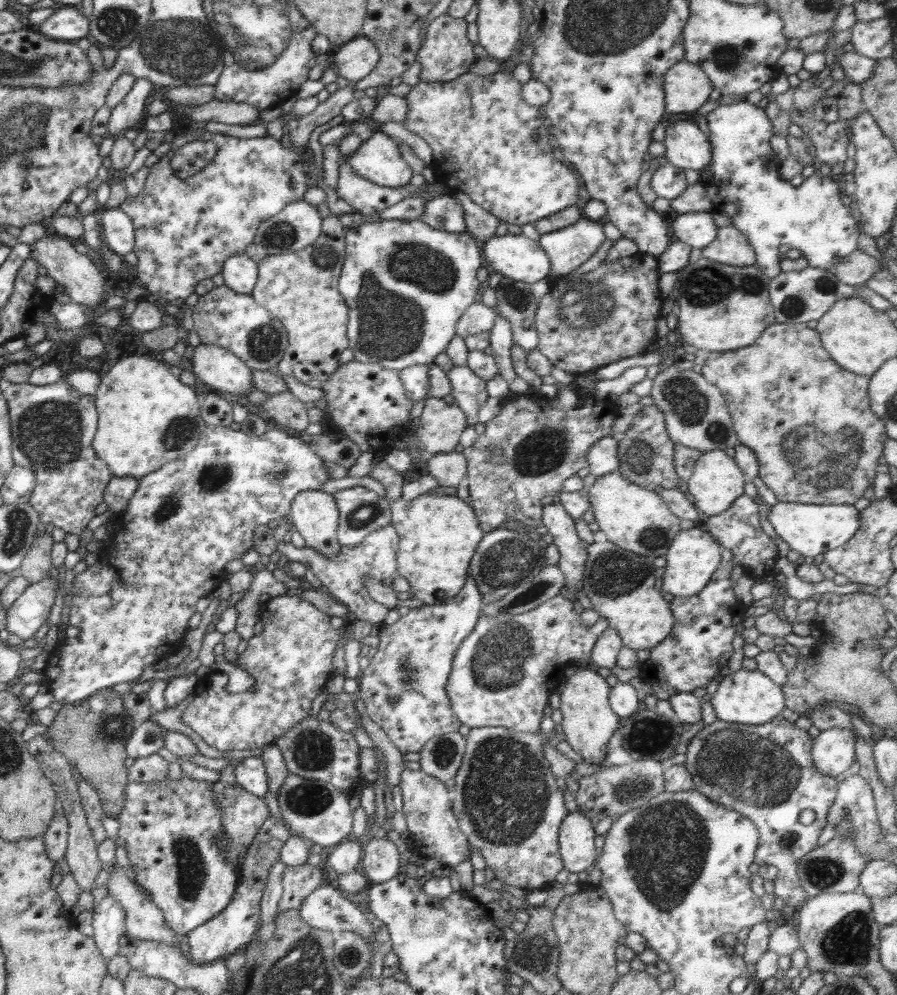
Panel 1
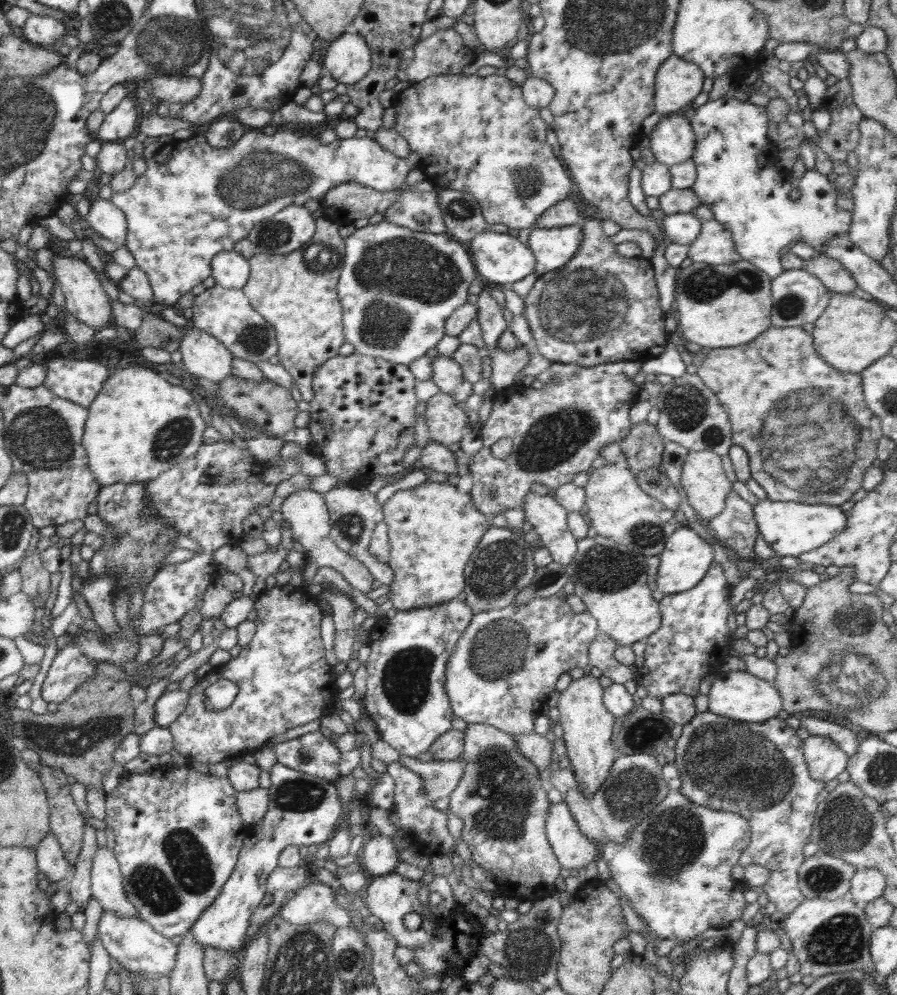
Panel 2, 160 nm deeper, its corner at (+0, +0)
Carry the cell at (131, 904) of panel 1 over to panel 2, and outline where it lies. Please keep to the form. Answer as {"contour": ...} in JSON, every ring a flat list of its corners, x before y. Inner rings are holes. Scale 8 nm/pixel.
{"contour":[[98,846,92,857,91,896,102,905,104,910,141,919,137,916,137,910,128,900,124,890,119,862,113,851,106,847]]}

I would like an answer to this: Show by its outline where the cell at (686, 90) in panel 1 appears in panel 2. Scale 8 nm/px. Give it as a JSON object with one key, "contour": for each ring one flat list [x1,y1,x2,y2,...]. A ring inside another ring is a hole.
{"contour":[[670,55,655,76,654,112,664,116,692,104,702,92,705,76,697,64]]}

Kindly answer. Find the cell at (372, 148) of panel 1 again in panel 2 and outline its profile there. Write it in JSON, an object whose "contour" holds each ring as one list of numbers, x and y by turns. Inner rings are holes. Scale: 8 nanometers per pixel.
{"contour":[[248,129,236,144,227,146,226,148,214,148,210,146,206,140,204,131,201,131,195,133,186,140,173,139,165,145,160,144,154,156,145,159,145,161,147,164,146,172,144,172,140,178,137,178,135,184,129,190,124,192,113,192,110,201,120,209,120,211,124,213,124,217,126,217,128,232,125,246,128,247,128,251,130,251,130,254,135,258,135,266,141,268,147,274,153,290,153,299,156,301,158,307,174,305,178,302,180,296,190,292,194,286,198,286,204,279,211,276,211,260,214,256,222,252,233,251,234,244,238,244,240,240,247,239,254,225,258,224,258,222,269,220,280,210,291,205,304,205,309,200,321,202,330,189,338,187,338,185,343,183,360,184,380,192,396,191,396,189,400,189,400,187,404,186,408,173,411,172,409,163,405,158,394,156,394,154,388,152,388,150,382,148,371,135,362,138,337,138,332,143,324,145,320,142,319,138,309,135,298,136,298,134,287,130,275,130,274,132,267,130,263,132,262,130]]}

